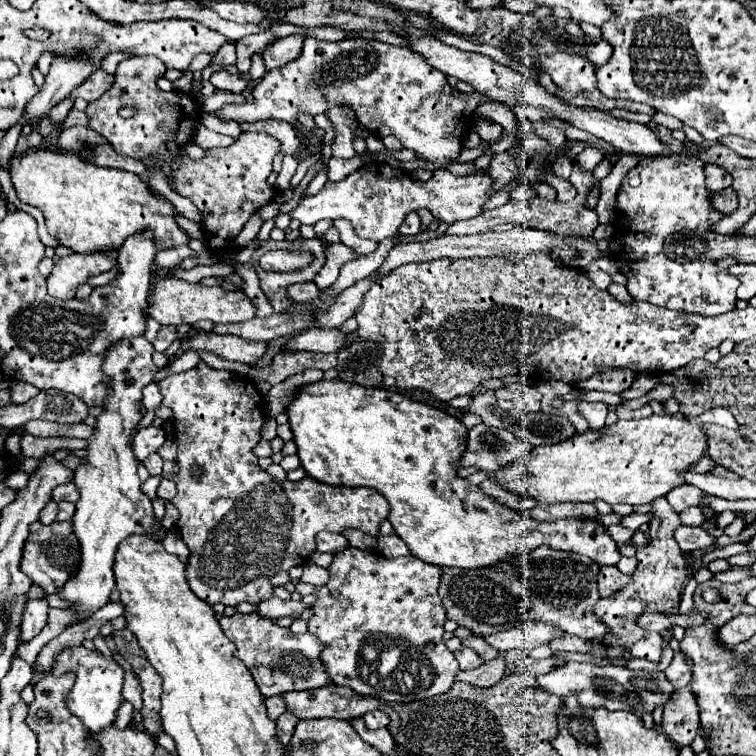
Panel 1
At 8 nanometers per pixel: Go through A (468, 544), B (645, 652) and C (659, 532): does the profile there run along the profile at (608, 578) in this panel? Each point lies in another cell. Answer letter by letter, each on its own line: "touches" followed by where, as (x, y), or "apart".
A: touches (607, 565)
B: apart
C: touches (618, 590)

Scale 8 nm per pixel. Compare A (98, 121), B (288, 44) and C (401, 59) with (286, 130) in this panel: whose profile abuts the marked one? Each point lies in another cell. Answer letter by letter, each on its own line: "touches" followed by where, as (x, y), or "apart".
A: touches (268, 134)
B: apart
C: touches (274, 119)

